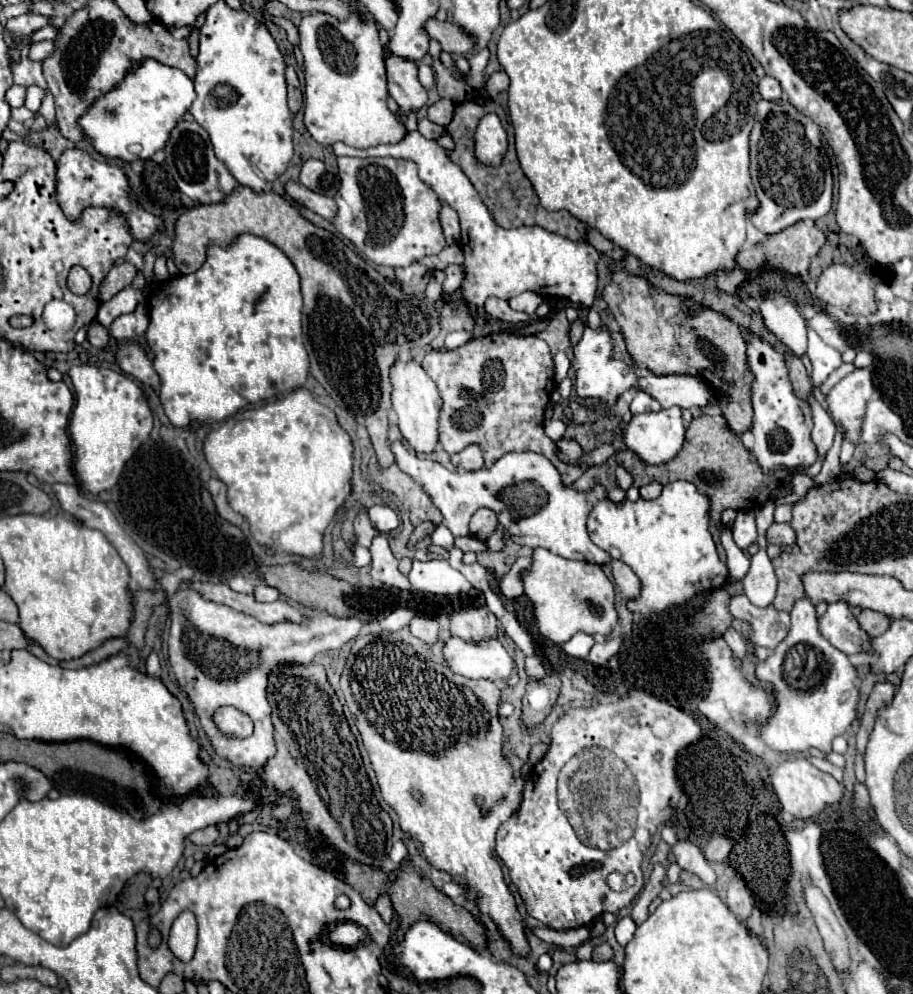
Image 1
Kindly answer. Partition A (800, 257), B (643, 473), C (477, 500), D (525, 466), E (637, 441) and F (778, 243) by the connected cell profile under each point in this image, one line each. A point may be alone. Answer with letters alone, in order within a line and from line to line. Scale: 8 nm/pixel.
A F
B
C D
E

